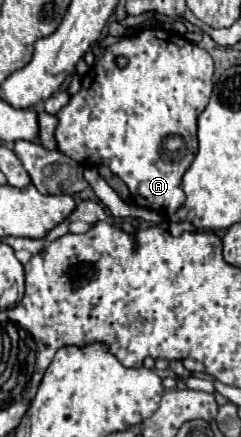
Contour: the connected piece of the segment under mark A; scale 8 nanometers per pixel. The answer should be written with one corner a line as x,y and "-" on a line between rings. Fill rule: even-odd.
146,29
134,37
122,37
90,67
90,77
88,73
82,77
80,91
56,113
58,127
54,137
58,151
82,165
106,165
128,185
134,205
150,211
168,211
172,215
186,199
180,181
198,151
196,119
208,105
212,73
214,61
210,53
174,31
-
116,57
126,59
122,69
116,65

